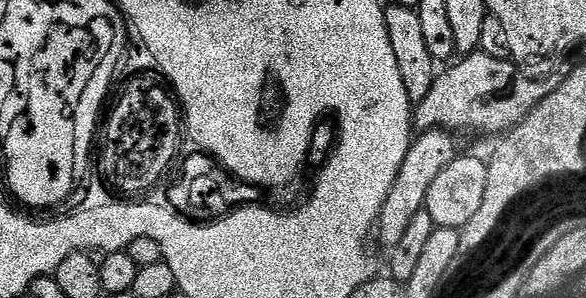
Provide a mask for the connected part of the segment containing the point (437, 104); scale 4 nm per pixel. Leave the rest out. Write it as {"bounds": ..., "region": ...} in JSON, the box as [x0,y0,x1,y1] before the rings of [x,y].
{"bounds":[415,49,561,136],"region":[[[479,49],[457,58],[448,66],[452,65],[437,74],[434,85],[430,85],[430,93],[415,104],[417,132],[447,129],[453,133],[469,131],[472,135],[503,136],[517,127],[543,99],[550,97],[561,81],[559,74],[531,79],[515,67],[517,64],[512,59],[490,57]]]}

